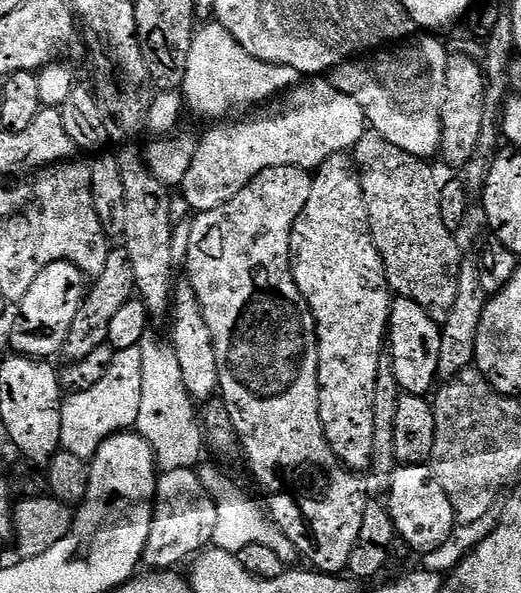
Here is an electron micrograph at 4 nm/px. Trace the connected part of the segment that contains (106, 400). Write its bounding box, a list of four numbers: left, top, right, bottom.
[61,347,142,461]

